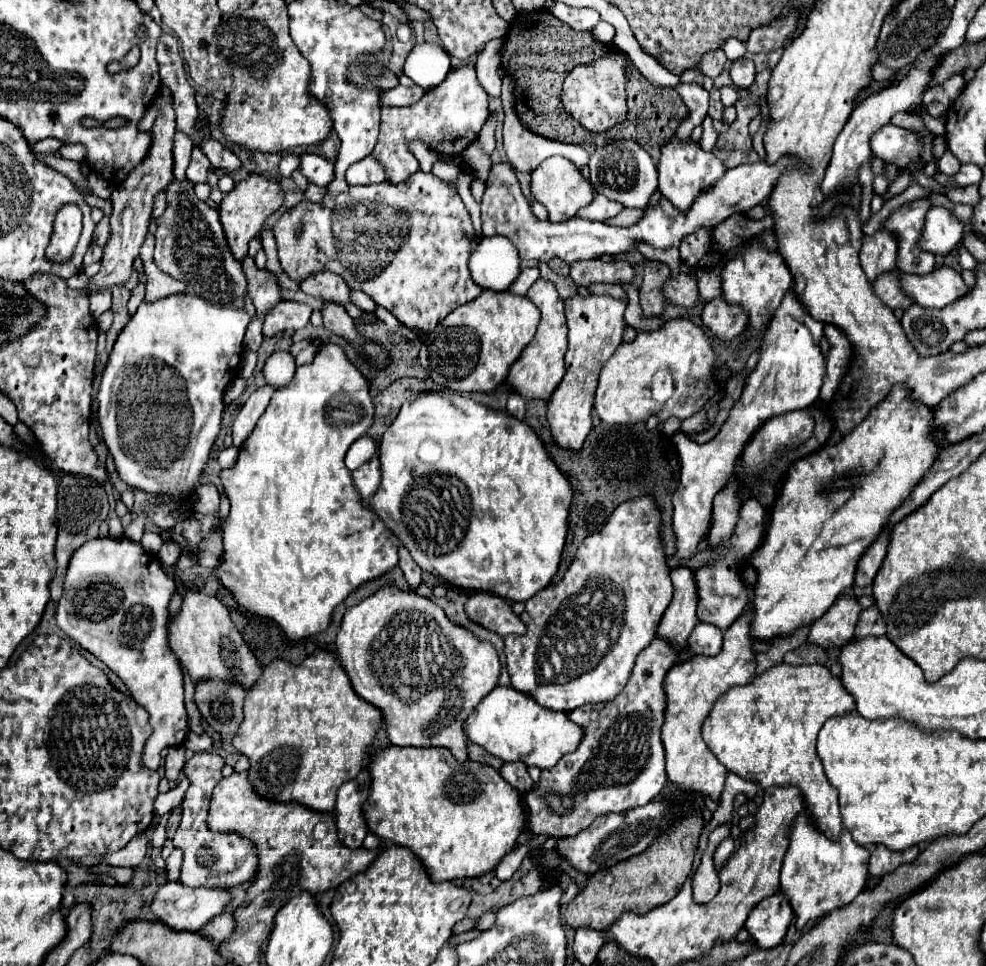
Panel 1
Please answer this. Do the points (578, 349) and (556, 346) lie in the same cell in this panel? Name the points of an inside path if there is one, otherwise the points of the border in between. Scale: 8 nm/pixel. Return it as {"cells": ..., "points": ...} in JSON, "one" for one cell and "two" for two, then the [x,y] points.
{"cells":"two","points":[[550,399],[566,374],[564,357],[568,350],[568,326],[566,323],[564,301]]}

